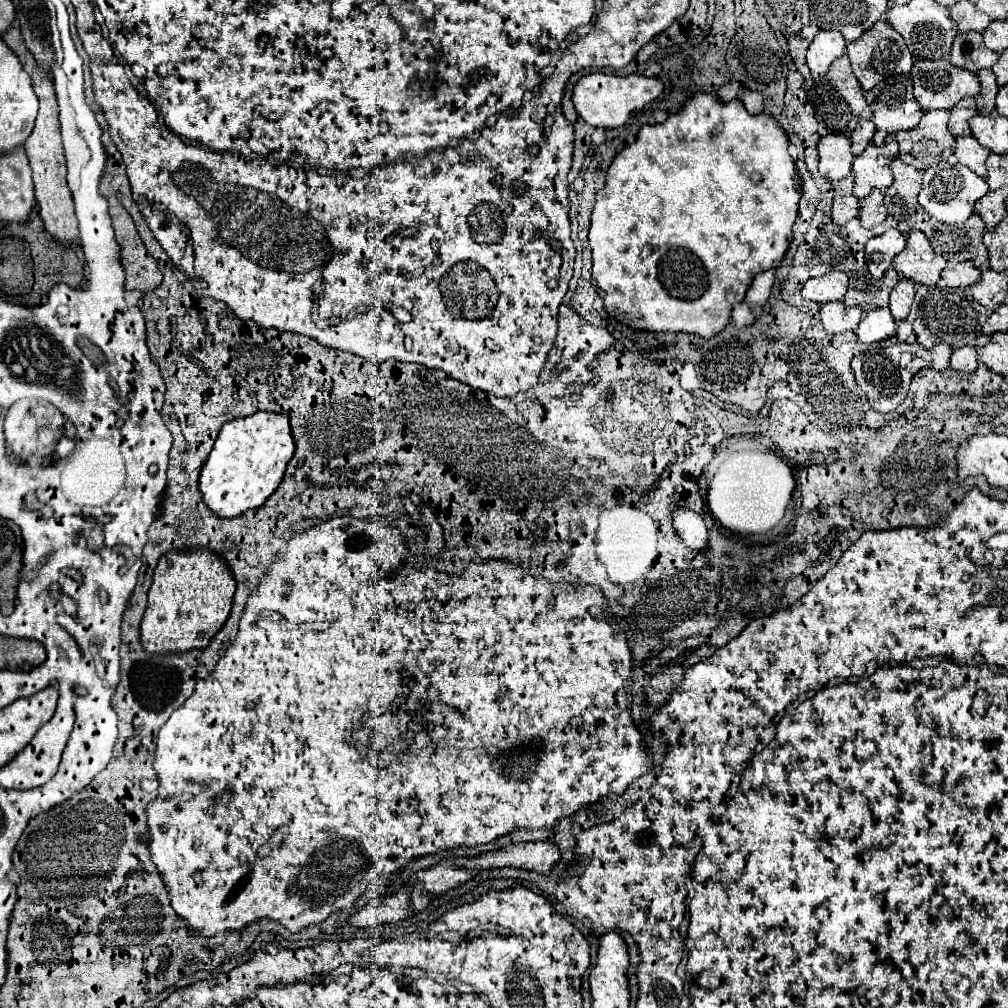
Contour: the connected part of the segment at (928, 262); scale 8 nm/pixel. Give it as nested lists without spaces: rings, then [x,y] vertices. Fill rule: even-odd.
[[[910,230],[908,244],[894,258],[892,266],[894,270],[898,270],[900,276],[908,280],[922,286],[932,286],[940,280],[940,274],[946,268],[946,260],[934,254],[930,242],[920,230]]]

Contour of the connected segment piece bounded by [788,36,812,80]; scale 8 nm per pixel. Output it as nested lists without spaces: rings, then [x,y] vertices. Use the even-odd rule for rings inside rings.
[[[790,36],[790,38],[788,38],[788,48],[790,48],[790,56],[792,56],[792,60],[794,60],[798,72],[804,76],[804,80],[812,80],[810,68],[806,66],[808,40],[804,40],[802,36]]]

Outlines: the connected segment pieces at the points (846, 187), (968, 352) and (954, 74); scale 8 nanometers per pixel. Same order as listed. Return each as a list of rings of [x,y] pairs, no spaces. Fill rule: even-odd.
[[[848,176],[840,182],[836,182],[836,194],[834,194],[834,206],[832,206],[832,220],[834,224],[846,224],[848,220],[858,216],[858,198],[852,194],[854,178]]]
[[[966,346],[966,348],[958,348],[952,352],[952,358],[950,358],[950,366],[958,372],[974,372],[976,366],[978,366],[978,354],[972,346]]]
[[[918,58],[918,64],[914,64],[912,68],[912,82],[914,82],[914,98],[924,108],[924,112],[952,110],[962,98],[976,96],[980,92],[980,82],[976,74],[952,66],[948,58]]]

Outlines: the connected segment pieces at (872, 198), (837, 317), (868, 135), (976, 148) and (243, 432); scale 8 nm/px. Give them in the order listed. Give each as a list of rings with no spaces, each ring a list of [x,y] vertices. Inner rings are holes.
[[[872,190],[866,198],[862,198],[862,200],[860,200],[860,222],[862,222],[862,220],[876,220],[876,224],[880,224],[878,220],[882,220],[882,222],[884,222],[884,218],[886,218],[884,196],[882,196],[882,192],[880,192],[880,190]]]
[[[826,302],[820,306],[820,318],[828,332],[848,332],[854,330],[860,322],[862,312],[858,308],[848,308],[844,302]]]
[[[862,120],[852,132],[852,154],[858,156],[864,152],[864,148],[872,142],[872,136],[876,132],[876,124],[872,120]]]
[[[972,136],[956,138],[956,158],[958,158],[958,162],[968,166],[972,172],[976,172],[982,178],[986,178],[986,164],[984,162],[986,162],[988,154],[990,154],[990,150],[980,146]]]
[[[256,412],[226,422],[200,474],[200,492],[204,502],[220,518],[234,518],[244,510],[262,506],[282,482],[294,450],[296,442],[290,432],[288,414]]]

